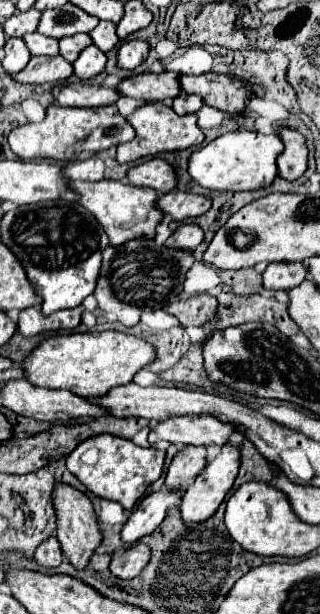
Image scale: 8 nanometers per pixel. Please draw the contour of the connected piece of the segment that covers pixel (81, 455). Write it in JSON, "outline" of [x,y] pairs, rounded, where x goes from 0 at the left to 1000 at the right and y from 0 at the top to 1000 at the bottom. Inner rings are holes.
{"outline":[[[309,707],[259,717],[216,743],[209,765],[234,772],[253,788],[309,811],[359,814],[391,831],[416,831],[453,798],[503,775],[516,736],[484,730],[441,730],[397,713],[353,707]]]}

